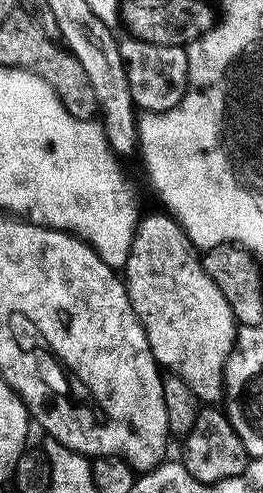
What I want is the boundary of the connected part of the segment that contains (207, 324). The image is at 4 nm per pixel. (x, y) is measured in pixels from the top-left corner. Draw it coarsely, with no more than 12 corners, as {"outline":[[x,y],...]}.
{"outline":[[177,218],[139,221],[128,300],[163,371],[224,398],[238,326]]}

